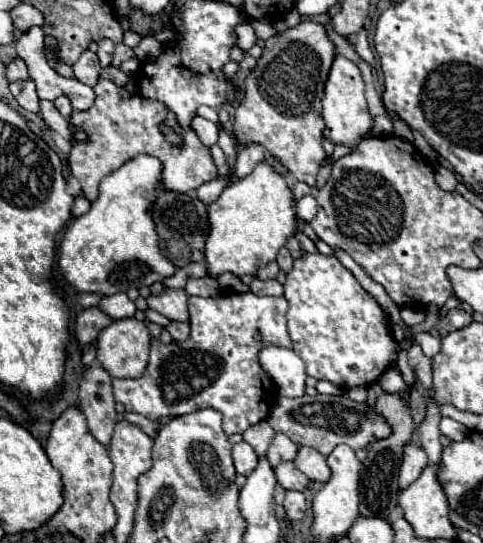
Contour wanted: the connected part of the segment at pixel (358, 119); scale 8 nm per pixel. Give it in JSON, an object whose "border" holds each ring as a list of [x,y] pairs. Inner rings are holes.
{"border":[[[338,55],[330,69],[330,77],[326,81],[324,99],[322,99],[322,117],[324,117],[324,139],[332,141],[334,145],[348,145],[356,147],[360,139],[364,139],[372,129],[372,115],[368,111],[368,103],[364,97],[364,81],[360,69],[348,61],[346,57]]]}

